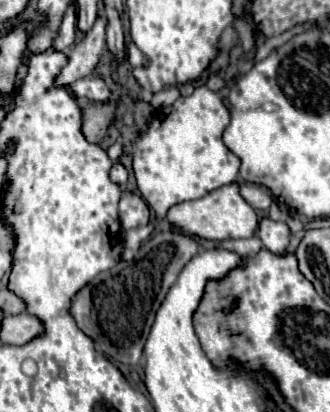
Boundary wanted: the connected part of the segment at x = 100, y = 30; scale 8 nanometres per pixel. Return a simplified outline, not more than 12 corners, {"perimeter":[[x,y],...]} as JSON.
{"perimeter":[[106,20],[68,54],[56,86],[70,86],[94,72],[106,46]]}

